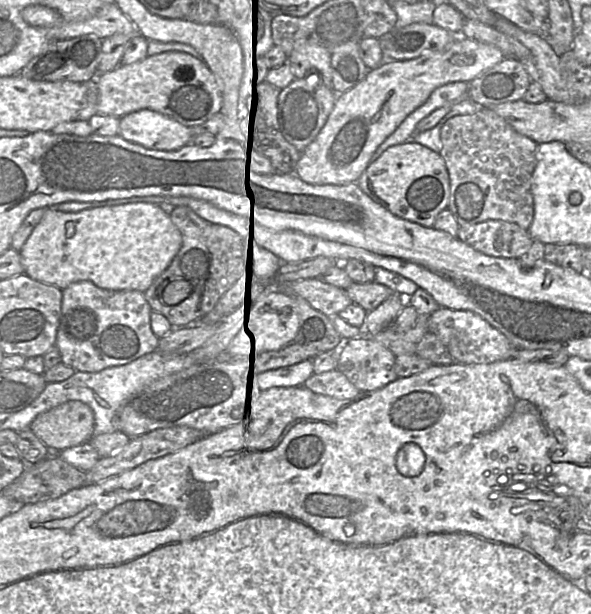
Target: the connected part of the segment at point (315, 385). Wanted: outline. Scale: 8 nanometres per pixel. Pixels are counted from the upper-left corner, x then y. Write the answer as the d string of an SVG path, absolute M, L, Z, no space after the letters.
M338 369L312 375L304 384L315 393L339 400L354 399L361 391Z

